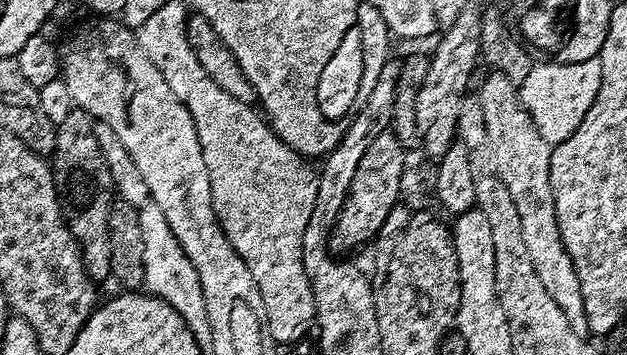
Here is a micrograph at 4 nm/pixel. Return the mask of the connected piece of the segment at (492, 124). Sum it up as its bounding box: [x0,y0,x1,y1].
[478,70,588,337]

